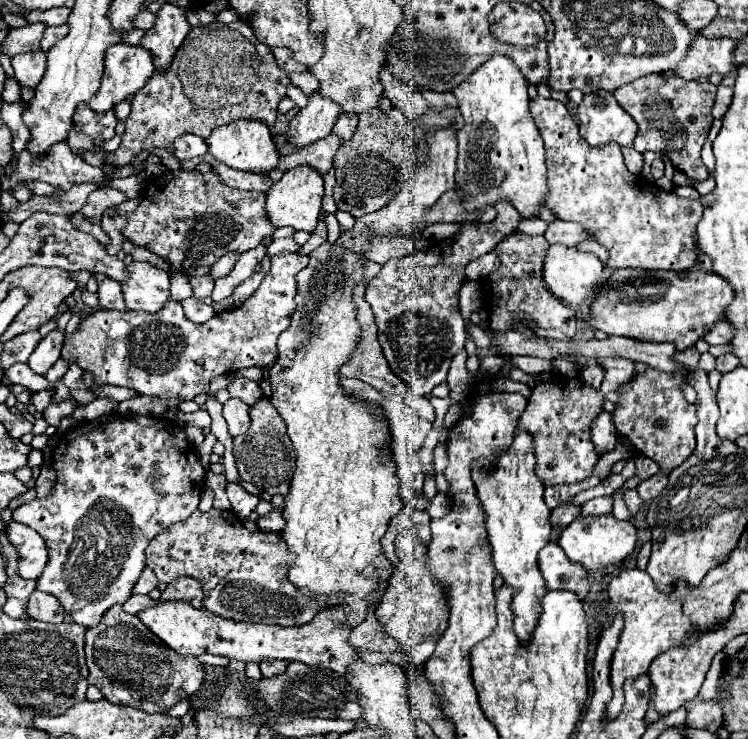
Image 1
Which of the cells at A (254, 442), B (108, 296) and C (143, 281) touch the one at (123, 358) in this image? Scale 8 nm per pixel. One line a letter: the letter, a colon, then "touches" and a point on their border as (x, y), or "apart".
A: apart
B: touches (112, 309)
C: touches (148, 311)

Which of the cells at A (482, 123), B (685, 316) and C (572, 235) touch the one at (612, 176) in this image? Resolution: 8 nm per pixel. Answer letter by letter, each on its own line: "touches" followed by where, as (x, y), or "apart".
A: touches (544, 151)
B: touches (654, 269)
C: touches (578, 223)

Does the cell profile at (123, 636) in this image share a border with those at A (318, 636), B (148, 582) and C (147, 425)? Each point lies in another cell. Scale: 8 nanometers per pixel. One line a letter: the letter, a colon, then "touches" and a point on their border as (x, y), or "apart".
A: touches (162, 641)
B: apart
C: touches (103, 615)

